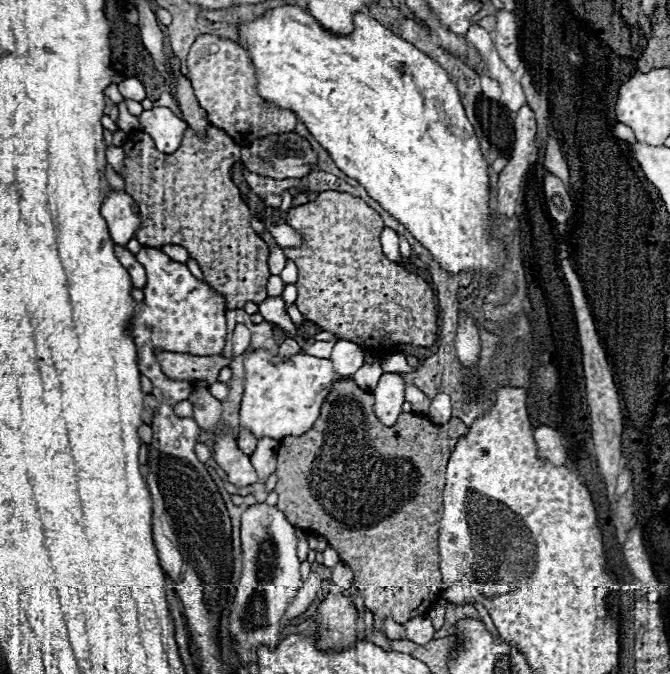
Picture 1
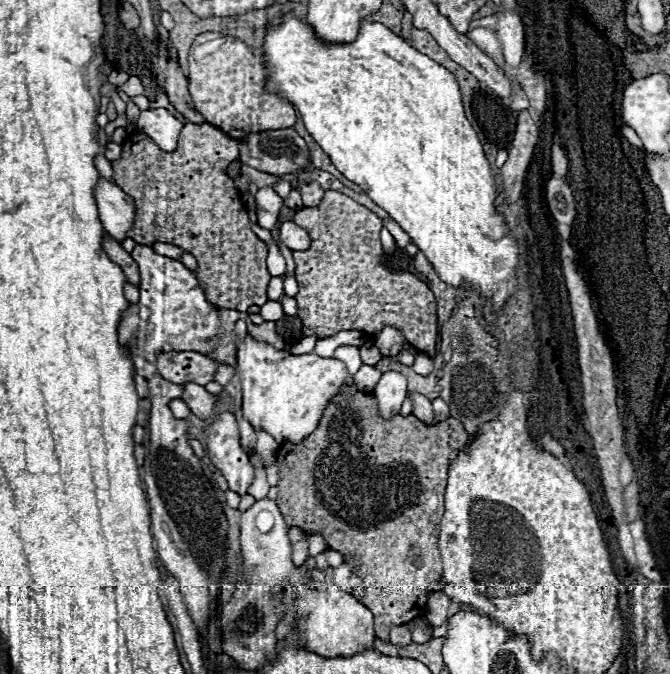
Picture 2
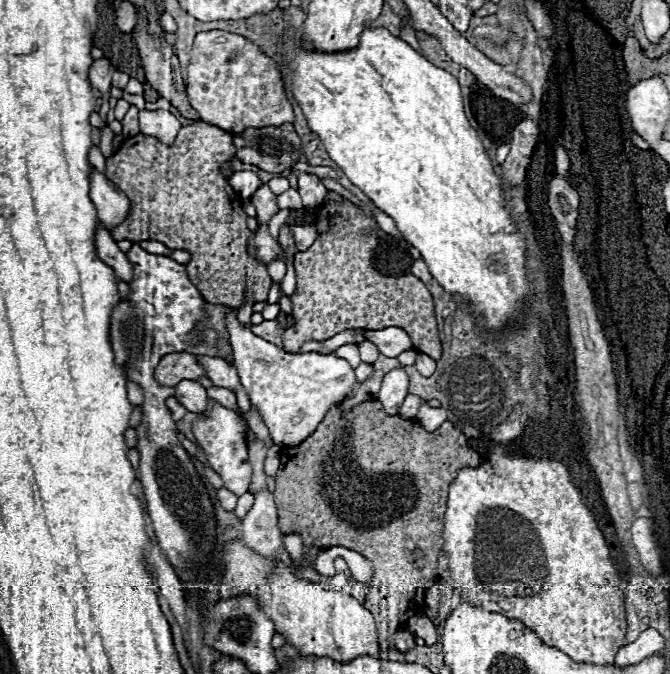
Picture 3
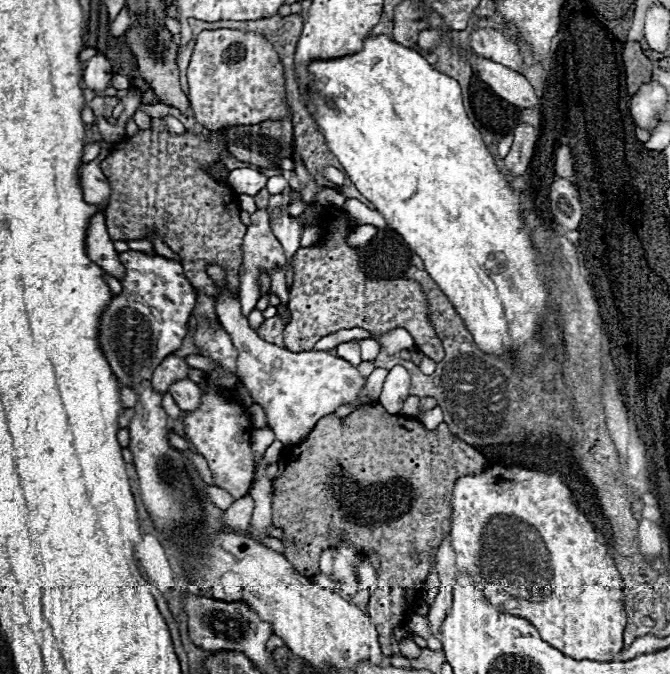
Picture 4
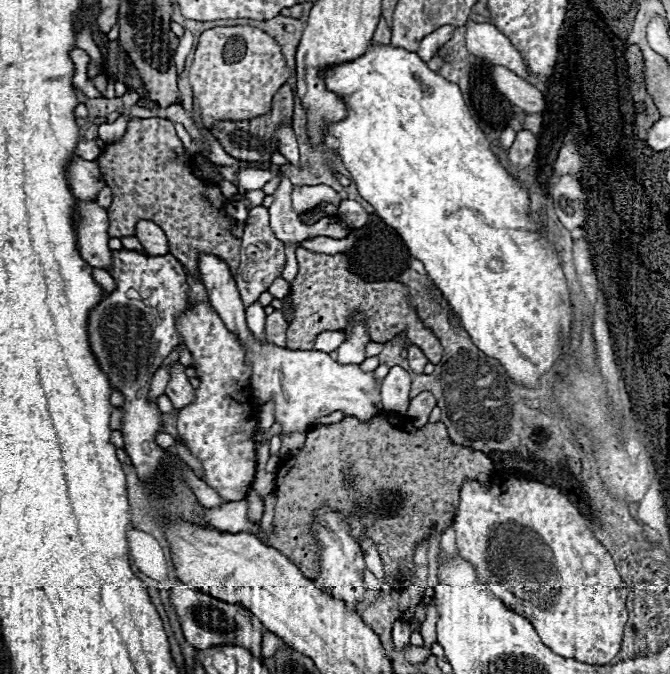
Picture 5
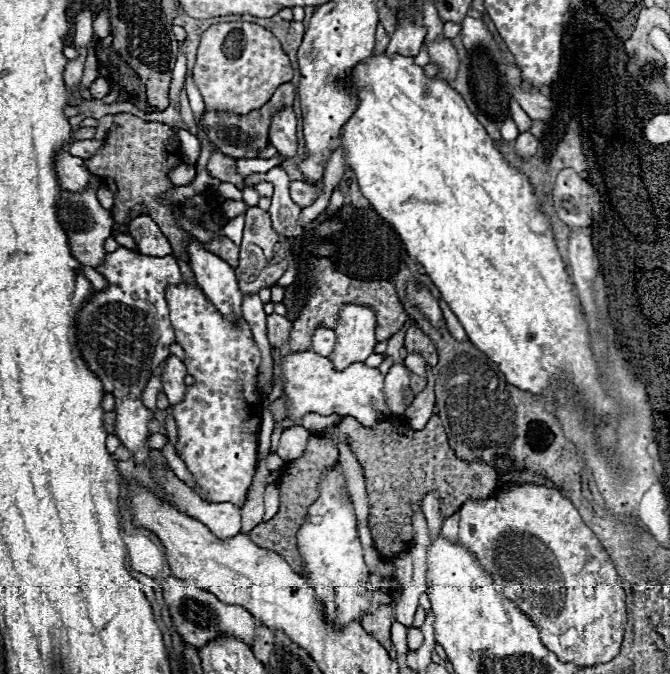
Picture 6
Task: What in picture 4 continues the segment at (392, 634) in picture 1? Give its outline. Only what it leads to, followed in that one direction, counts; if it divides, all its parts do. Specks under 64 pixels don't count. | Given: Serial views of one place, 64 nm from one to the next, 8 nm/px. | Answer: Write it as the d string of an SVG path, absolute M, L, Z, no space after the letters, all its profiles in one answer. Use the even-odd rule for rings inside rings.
M406 636L406 638L400 640L400 652L402 652L406 658L416 658L418 652L420 652L420 648L414 644L412 636Z

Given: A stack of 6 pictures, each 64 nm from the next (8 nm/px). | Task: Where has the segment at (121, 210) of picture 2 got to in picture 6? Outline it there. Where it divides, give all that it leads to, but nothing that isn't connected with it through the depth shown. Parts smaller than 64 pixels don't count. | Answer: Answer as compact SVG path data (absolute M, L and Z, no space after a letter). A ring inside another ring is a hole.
M60 152L56 158L56 174L60 186L68 192L80 192L88 188L92 172L84 166L82 158L70 156L68 152Z

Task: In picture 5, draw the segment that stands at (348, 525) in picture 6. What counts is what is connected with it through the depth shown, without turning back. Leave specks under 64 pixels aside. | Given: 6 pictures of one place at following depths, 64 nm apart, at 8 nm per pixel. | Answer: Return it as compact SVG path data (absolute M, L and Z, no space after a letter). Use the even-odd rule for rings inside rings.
M320 508L316 512L316 522L314 522L314 538L322 544L322 552L320 552L320 576L314 582L320 590L328 592L334 598L340 598L346 602L346 606L350 610L354 610L356 602L362 600L364 594L364 586L362 586L362 570L364 566L364 558L362 558L362 550L360 546L354 542L354 538L350 536L346 518L334 510L326 510Z

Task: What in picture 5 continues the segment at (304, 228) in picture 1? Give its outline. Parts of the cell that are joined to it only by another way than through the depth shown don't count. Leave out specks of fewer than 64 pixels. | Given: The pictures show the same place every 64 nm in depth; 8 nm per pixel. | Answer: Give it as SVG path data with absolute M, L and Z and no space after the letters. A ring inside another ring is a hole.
M306 248L296 250L298 274L292 282L292 306L294 318L286 330L286 348L290 350L312 350L316 334L326 330L344 330L348 328L354 314L364 316L370 338L374 342L388 342L400 332L406 332L410 342L426 354L432 364L438 364L442 358L440 340L420 322L416 308L412 306L410 288L402 282L364 282L358 274L350 270L348 254L318 254Z

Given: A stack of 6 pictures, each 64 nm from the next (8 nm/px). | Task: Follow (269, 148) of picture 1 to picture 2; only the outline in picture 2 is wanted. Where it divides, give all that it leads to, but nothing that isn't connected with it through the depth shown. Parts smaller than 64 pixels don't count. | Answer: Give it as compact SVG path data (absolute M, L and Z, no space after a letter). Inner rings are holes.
M294 128L268 130L248 134L240 142L240 160L260 172L282 178L284 174L304 172L310 164L310 152Z

